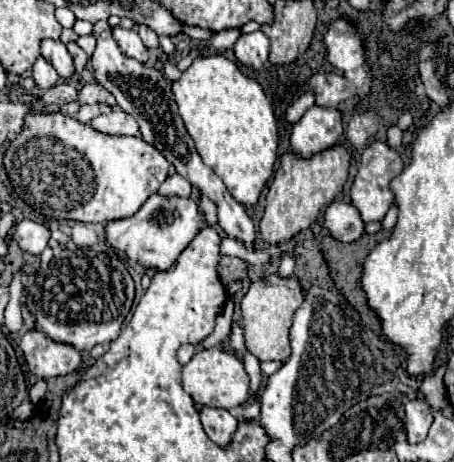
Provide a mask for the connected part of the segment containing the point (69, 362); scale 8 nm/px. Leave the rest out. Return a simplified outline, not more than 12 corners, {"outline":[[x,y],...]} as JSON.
{"outline":[[38,329],[20,343],[30,371],[40,379],[80,367],[80,353],[50,341]]}

